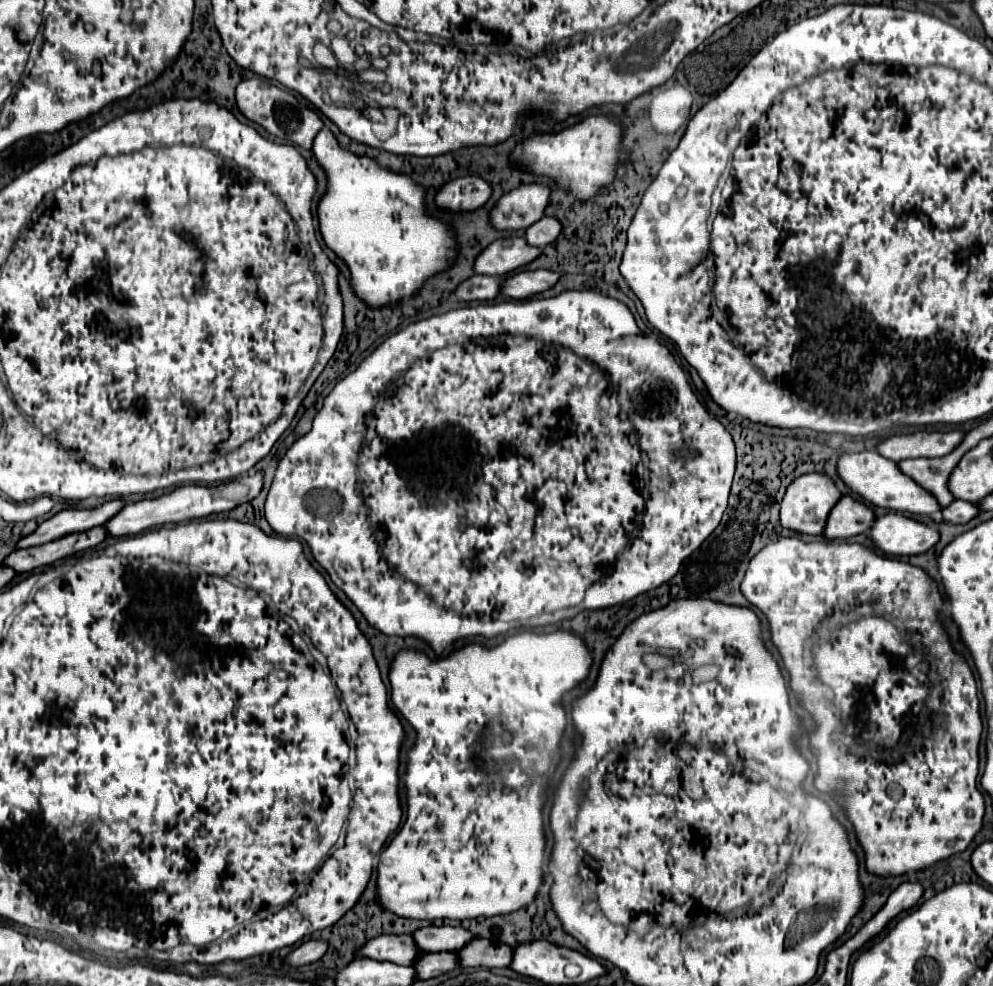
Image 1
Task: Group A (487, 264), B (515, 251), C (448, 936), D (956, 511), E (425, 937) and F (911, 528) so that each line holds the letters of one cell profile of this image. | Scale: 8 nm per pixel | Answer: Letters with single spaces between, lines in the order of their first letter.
A B
C E
D
F

